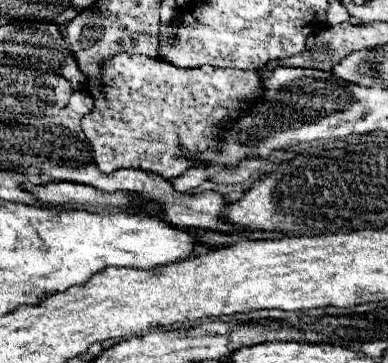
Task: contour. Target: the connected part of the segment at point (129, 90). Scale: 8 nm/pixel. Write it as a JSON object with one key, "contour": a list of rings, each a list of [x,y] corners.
{"contour":[[[117,53],[115,57],[101,59],[101,75],[87,77],[89,95],[93,97],[93,111],[81,119],[85,137],[93,147],[93,159],[100,171],[111,173],[123,167],[141,169],[163,179],[179,177],[185,169],[203,163],[201,153],[209,147],[219,149],[215,139],[227,131],[231,121],[237,121],[245,111],[263,97],[263,77],[257,71],[237,71],[203,65],[201,69],[179,69],[161,59],[145,55]]]}

